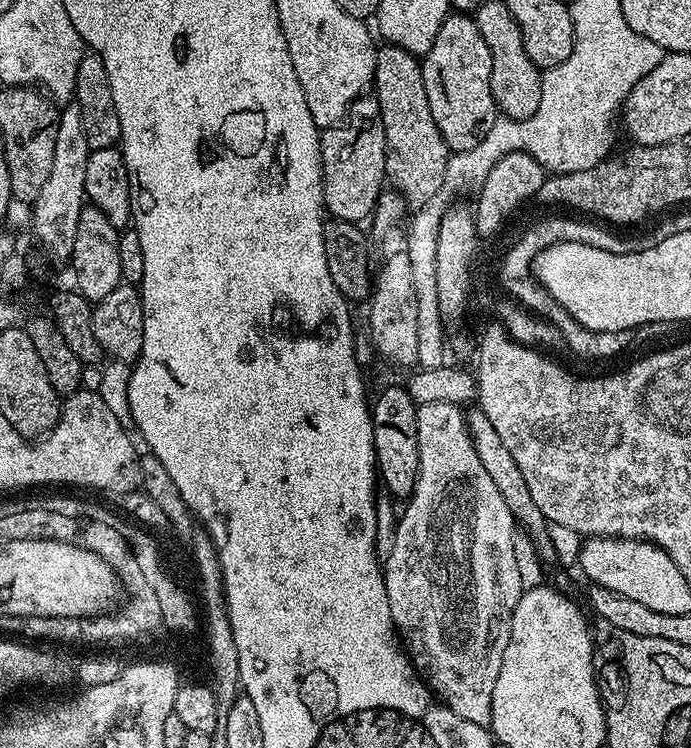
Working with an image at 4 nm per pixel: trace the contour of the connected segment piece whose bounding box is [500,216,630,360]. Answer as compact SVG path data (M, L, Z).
M552 216L549 219L546 218L534 225L532 225L512 246L512 248L507 252L502 268L500 270L500 282L503 287L503 293L508 295L515 301L519 302L521 306L527 309L529 312L535 314L536 316L544 319L547 323L552 324L553 329L557 333L560 332L564 335L564 340L568 343L568 348L576 356L585 356L588 360L604 360L607 356L616 356L624 347L628 344L628 338L630 338L628 332L591 332L589 328L583 328L577 322L574 317L568 313L565 308L560 305L559 302L553 296L548 295L546 291L539 285L539 283L532 277L532 271L534 268L534 261L536 256L544 249L548 248L549 245L555 244L561 240L569 240L570 242L578 242L579 244L585 244L586 246L594 246L595 248L601 248L609 252L623 252L625 251L626 244L623 244L618 237L615 236L612 231L607 227L601 226L596 222L589 222L584 218L576 218L580 220L567 220L564 216Z

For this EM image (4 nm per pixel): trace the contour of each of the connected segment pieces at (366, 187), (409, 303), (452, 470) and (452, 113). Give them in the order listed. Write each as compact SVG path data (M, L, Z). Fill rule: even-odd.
M375 95L359 96L339 124L321 131L320 161L327 215L353 222L364 222L367 216L369 219L386 188L386 130L382 126L380 103Z
M405 249L392 253L377 271L369 306L370 338L377 352L386 360L410 367L416 364L418 352L418 298L411 273L409 254Z
M430 402L422 404L416 410L418 426L418 482L411 496L407 497L404 513L399 513L396 522L396 537L390 554L383 557L382 567L386 582L386 598L390 598L390 614L396 624L396 631L402 641L402 647L408 653L412 667L420 673L420 679L432 690L432 695L446 705L458 718L466 722L474 722L485 726L491 725L490 702L494 698L494 682L498 682L498 670L502 670L502 654L506 654L506 646L510 642L510 626L514 606L518 606L518 598L524 591L518 576L517 559L514 558L514 542L518 535L518 525L510 514L510 506L502 499L501 492L495 488L490 474L482 467L478 458L478 450L474 450L472 435L468 432L468 422L461 405L450 402Z
M449 14L438 30L438 38L434 38L434 46L422 58L422 78L426 82L426 98L430 102L430 114L434 114L434 122L446 142L449 153L474 150L490 126L498 118L498 109L490 90L490 70L492 55L490 46L486 46L486 38L482 38L482 30L478 30L475 19L468 14Z

